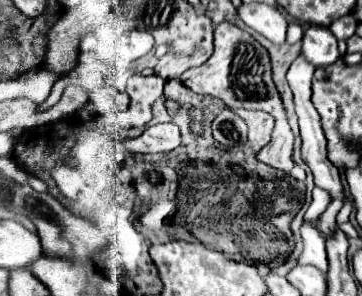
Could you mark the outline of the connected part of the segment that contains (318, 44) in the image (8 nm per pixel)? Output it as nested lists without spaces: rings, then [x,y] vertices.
[[[308,26],[302,36],[302,54],[314,66],[328,66],[340,58],[336,38],[328,28]]]

